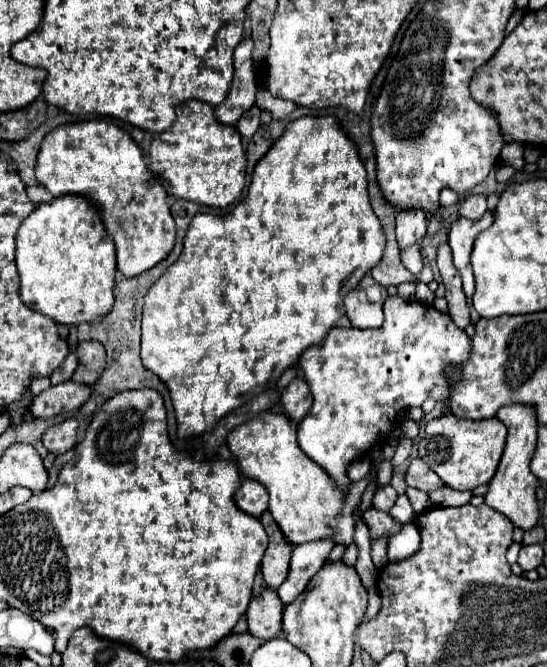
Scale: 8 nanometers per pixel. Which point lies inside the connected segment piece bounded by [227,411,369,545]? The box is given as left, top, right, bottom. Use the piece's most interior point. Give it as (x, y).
(307, 506)

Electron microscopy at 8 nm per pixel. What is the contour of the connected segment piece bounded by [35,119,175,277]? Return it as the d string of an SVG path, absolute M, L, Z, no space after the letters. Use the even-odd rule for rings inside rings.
M103 119L59 125L57 129L49 131L41 143L35 175L39 185L43 185L53 197L77 193L77 195L85 195L93 199L93 203L103 211L103 223L117 247L117 269L125 277L135 277L155 267L173 249L175 223L167 205L167 191L163 189L161 183L155 181L155 177L151 175L149 167L143 161L141 149L137 147L137 143L131 139L131 135L125 129Z

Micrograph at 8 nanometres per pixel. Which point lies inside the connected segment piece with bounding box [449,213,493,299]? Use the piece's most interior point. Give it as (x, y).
(463, 233)

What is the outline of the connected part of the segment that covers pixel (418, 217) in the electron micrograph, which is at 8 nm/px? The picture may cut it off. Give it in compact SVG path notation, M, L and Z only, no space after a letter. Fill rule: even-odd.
M399 211L397 213L397 243L399 249L421 245L427 231L427 219L423 211Z

